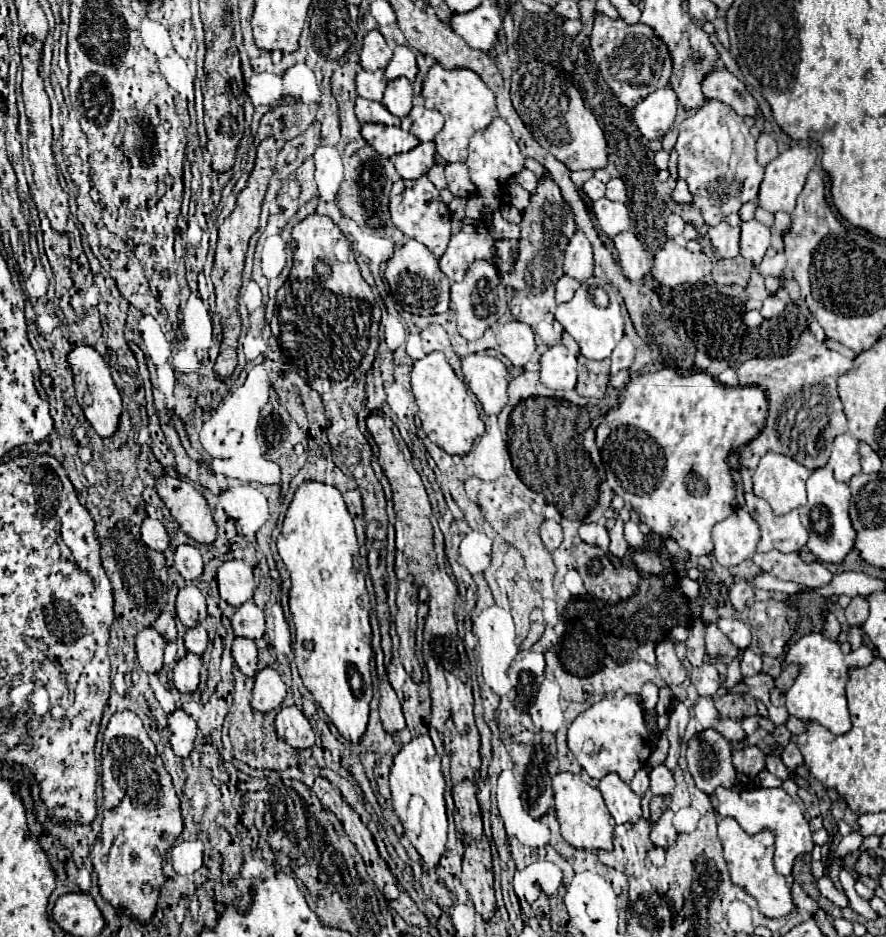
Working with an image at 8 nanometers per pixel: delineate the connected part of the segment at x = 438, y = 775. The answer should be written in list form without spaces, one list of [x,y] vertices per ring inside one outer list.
[[[429,734],[415,736],[399,750],[399,754],[395,754],[389,782],[391,782],[393,808],[405,828],[405,836],[417,848],[425,864],[437,866],[447,842],[447,814],[443,798],[445,778],[441,772],[441,758],[435,752]]]

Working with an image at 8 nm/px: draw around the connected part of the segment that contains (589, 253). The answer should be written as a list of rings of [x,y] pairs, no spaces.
[[[575,230],[575,234],[569,238],[565,250],[565,264],[563,270],[567,276],[577,278],[577,280],[587,280],[593,274],[593,250],[591,250],[591,242],[587,240],[587,236],[581,230]]]

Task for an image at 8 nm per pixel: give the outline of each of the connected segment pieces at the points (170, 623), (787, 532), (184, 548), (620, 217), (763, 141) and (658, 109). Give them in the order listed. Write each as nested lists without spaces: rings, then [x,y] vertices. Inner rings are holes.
[[[163,610],[163,612],[157,616],[153,628],[155,628],[165,640],[175,640],[175,636],[177,636],[177,630],[175,630],[175,618],[173,618],[173,614],[167,612],[167,610]]]
[[[745,494],[745,502],[749,514],[761,526],[761,540],[757,552],[769,552],[769,550],[799,552],[807,544],[809,536],[801,524],[797,510],[785,516],[777,516],[773,514],[771,506],[763,498],[757,498],[755,494]]]
[[[179,544],[175,550],[175,568],[187,582],[199,578],[203,572],[203,560],[199,548],[189,544]]]
[[[601,198],[601,200],[593,202],[593,212],[599,220],[601,230],[611,238],[629,230],[629,226],[631,226],[629,210],[623,202],[611,202],[607,198]]]
[[[761,132],[761,136],[757,138],[757,162],[761,164],[761,166],[767,166],[771,160],[775,160],[777,158],[777,144],[775,144],[775,140],[769,136],[769,134],[765,134],[765,132]]]
[[[661,88],[649,94],[635,106],[633,120],[647,140],[661,140],[671,128],[677,112],[677,96],[671,88]]]

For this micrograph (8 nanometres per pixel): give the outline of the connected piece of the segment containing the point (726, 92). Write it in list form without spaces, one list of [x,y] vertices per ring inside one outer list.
[[[717,68],[703,80],[703,94],[707,100],[719,100],[727,106],[731,106],[739,116],[751,116],[759,118],[759,102],[753,98],[749,88],[737,80],[727,68]]]

